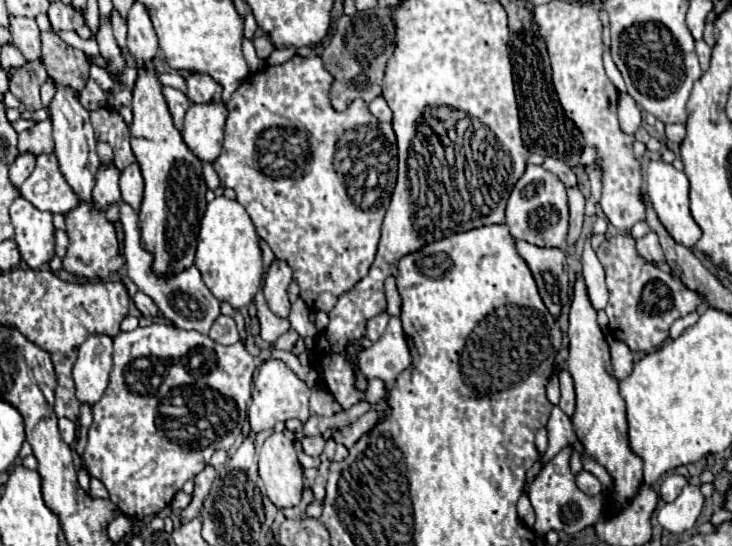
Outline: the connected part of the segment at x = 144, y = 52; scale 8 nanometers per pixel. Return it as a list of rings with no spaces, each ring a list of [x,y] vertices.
[[[133,3],[127,13],[127,49],[139,61],[151,61],[159,51],[153,23],[143,3]]]

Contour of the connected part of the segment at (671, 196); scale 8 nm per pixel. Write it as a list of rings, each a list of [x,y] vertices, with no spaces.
[[[653,159],[647,167],[647,195],[653,203],[655,213],[659,215],[659,221],[669,231],[669,235],[677,243],[691,249],[699,241],[701,229],[689,213],[689,179],[687,179],[687,175],[683,171],[677,171],[671,163],[665,163],[663,159]]]

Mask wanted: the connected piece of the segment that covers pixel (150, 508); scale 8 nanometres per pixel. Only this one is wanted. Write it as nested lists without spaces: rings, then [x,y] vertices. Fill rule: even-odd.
[[[151,323],[147,327],[137,327],[135,331],[129,333],[119,333],[117,337],[113,337],[113,371],[111,371],[111,381],[109,387],[105,391],[105,395],[101,397],[101,401],[93,407],[93,423],[89,427],[89,437],[87,437],[87,447],[85,447],[85,467],[89,471],[91,477],[99,479],[107,491],[111,501],[125,513],[125,515],[133,515],[137,519],[143,519],[145,515],[155,515],[159,513],[163,507],[167,507],[173,499],[173,495],[177,491],[181,491],[183,483],[189,479],[195,479],[197,473],[201,473],[207,465],[207,459],[213,455],[215,449],[231,449],[237,435],[241,433],[241,427],[247,419],[247,403],[251,399],[251,377],[255,371],[257,363],[255,359],[247,353],[245,345],[241,341],[237,341],[235,345],[219,345],[213,343],[207,335],[199,333],[199,331],[185,331],[167,323]],[[153,363],[163,363],[165,365],[165,373],[157,375],[153,369]]]

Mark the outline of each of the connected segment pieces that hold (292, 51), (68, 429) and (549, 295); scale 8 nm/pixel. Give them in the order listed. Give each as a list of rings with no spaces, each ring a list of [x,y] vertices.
[[[283,47],[283,49],[277,49],[273,51],[269,57],[267,57],[267,63],[269,65],[281,65],[285,61],[289,61],[291,57],[299,55],[299,47]]]
[[[59,419],[59,431],[61,431],[61,437],[67,445],[73,445],[75,443],[75,437],[77,437],[77,425],[69,419]]]
[[[515,241],[515,247],[529,265],[545,307],[557,319],[563,305],[569,303],[569,271],[565,253],[561,249],[543,249],[527,241]]]

